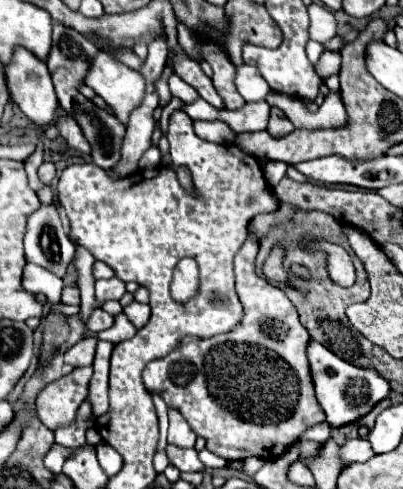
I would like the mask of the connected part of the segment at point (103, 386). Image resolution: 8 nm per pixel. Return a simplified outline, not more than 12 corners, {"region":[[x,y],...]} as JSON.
{"region":[[99,340],[87,396],[94,416],[109,409],[112,343]]}

